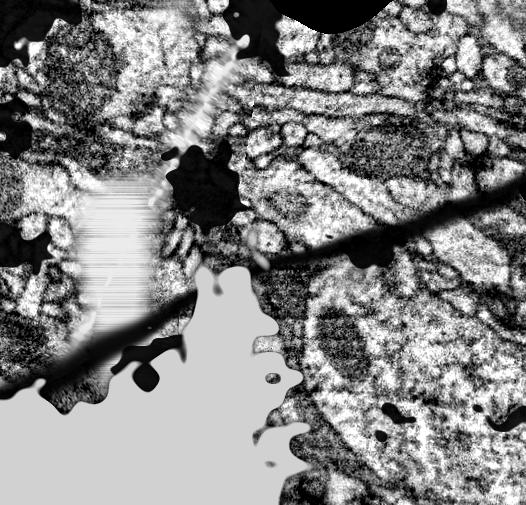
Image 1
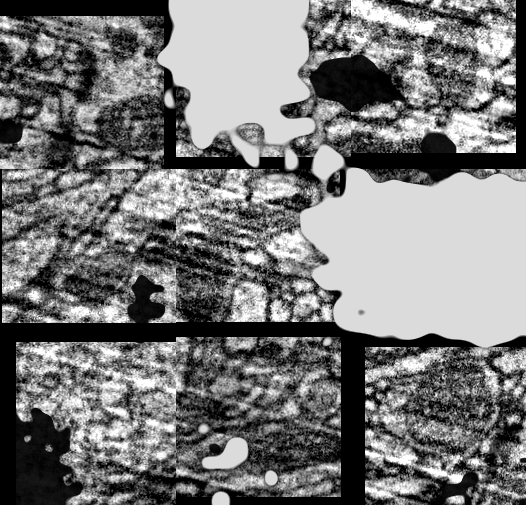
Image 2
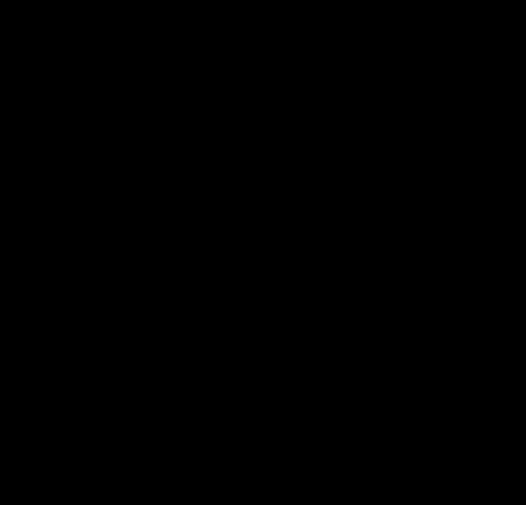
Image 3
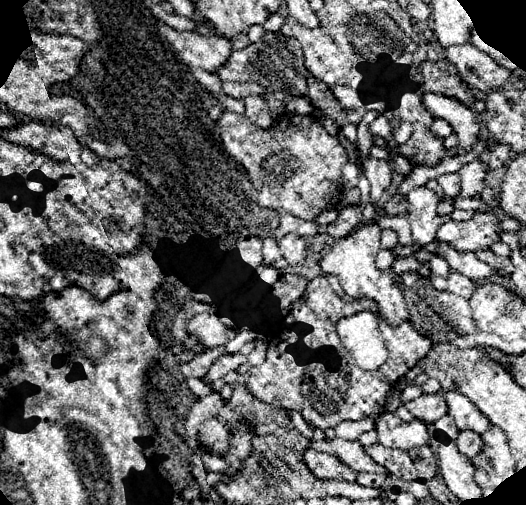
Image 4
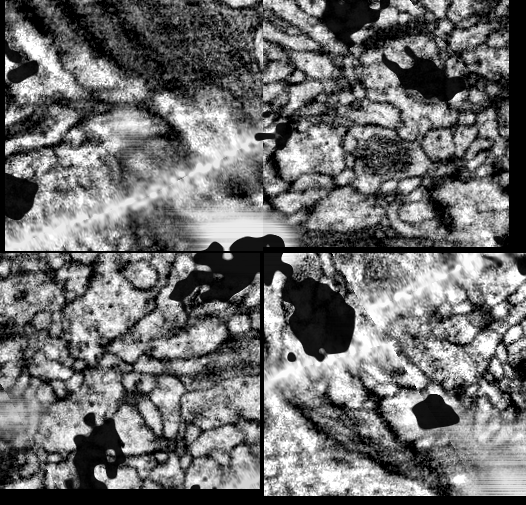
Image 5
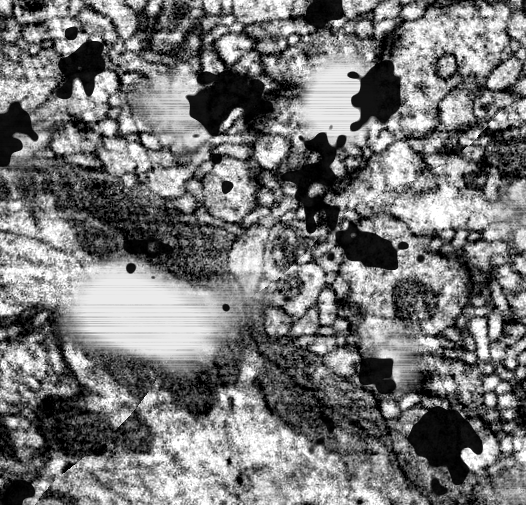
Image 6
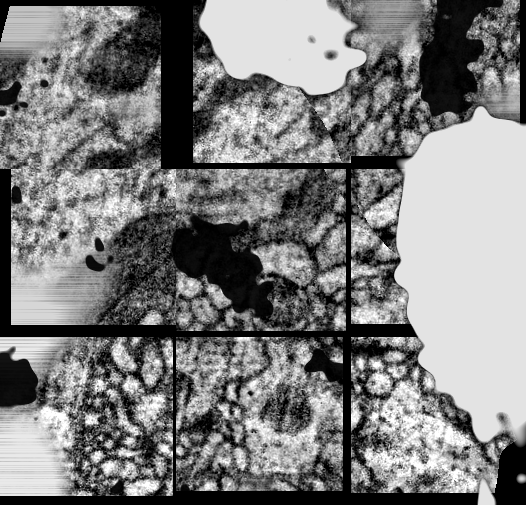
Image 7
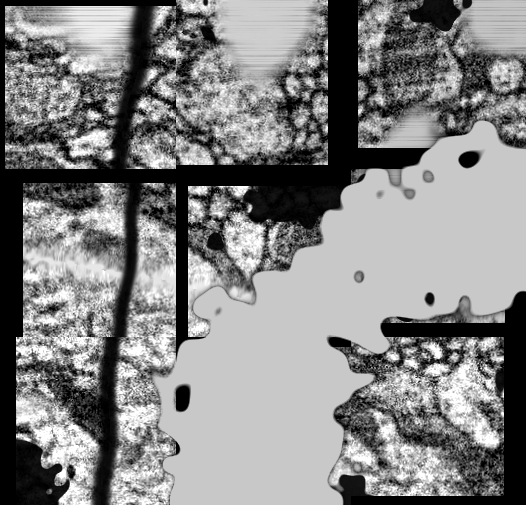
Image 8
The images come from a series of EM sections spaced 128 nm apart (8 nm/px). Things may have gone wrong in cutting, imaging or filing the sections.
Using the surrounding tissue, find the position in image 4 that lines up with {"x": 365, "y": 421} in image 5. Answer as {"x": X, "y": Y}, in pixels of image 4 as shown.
{"x": 197, "y": 398}

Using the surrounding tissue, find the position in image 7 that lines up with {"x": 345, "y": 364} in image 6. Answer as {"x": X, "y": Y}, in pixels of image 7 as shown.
{"x": 150, "y": 305}

